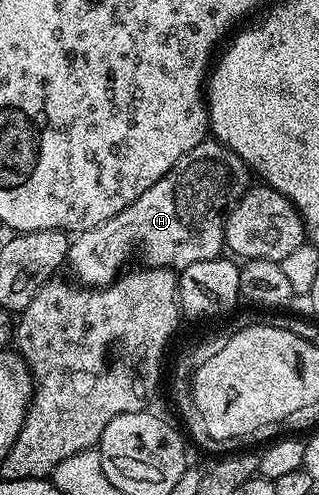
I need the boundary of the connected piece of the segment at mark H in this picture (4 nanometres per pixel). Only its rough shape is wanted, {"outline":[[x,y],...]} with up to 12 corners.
{"outline":[[207,137],[143,197],[69,241],[78,284],[108,287],[138,251],[218,258],[243,160]]}

